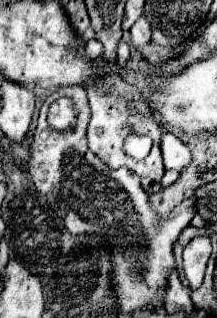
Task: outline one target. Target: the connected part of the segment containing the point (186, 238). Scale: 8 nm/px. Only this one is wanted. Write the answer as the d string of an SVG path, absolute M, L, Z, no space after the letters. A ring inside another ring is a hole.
M192 225L186 226L182 232L180 232L180 236L178 236L178 240L174 242L174 258L176 258L176 270L178 270L178 274L180 274L180 278L182 278L182 284L184 286L188 286L188 282L186 282L186 278L184 278L184 270L182 270L182 248L194 238L194 236L199 235L200 228L196 228Z

